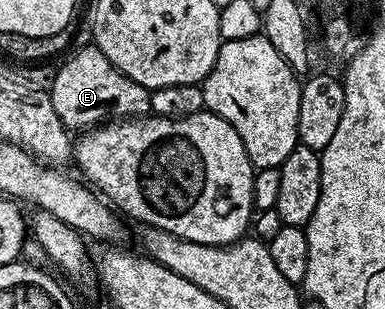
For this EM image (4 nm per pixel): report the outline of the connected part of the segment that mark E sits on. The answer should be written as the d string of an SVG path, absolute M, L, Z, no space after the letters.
M88 44L73 58L59 63L56 79L50 91L54 112L58 112L65 127L87 131L109 120L123 120L147 115L150 111L150 92L142 84L130 80L95 44Z

